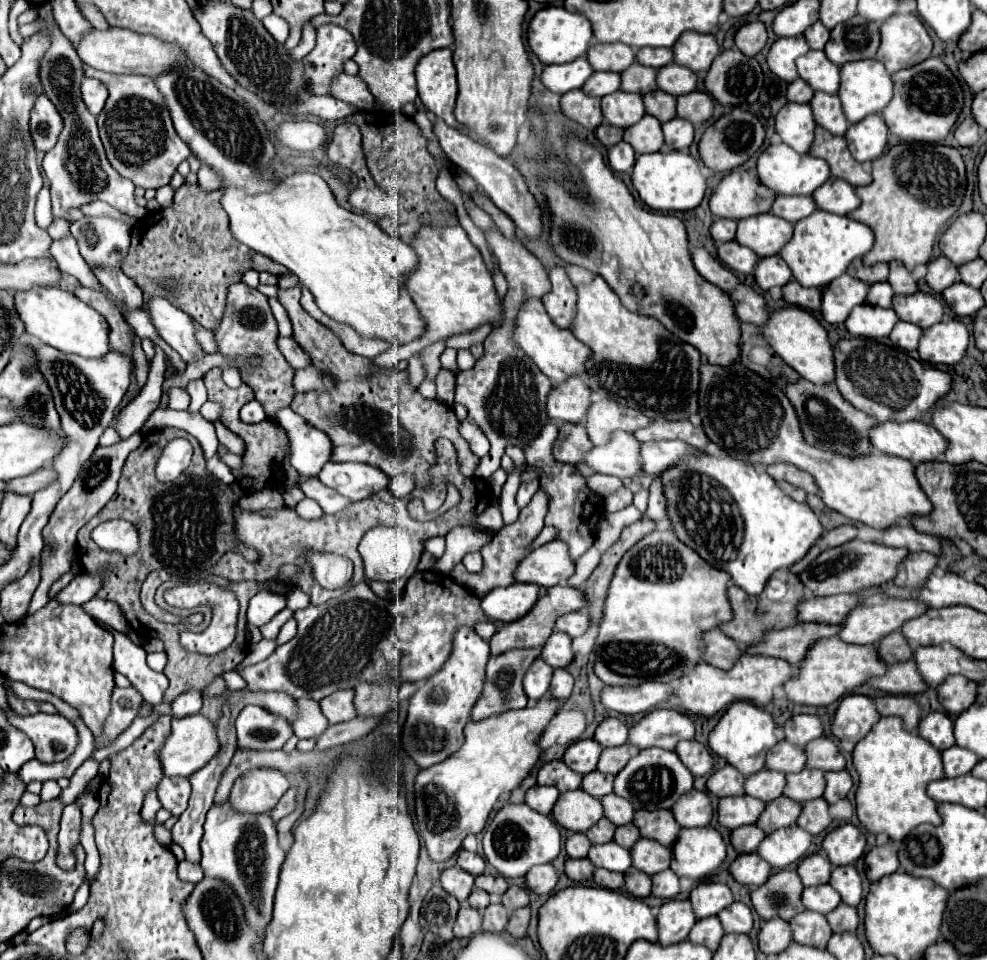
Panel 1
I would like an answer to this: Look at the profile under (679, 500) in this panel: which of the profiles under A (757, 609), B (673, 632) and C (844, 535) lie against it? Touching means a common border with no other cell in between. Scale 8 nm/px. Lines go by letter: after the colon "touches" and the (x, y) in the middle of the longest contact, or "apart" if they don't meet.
A: touches (745, 590)
B: touches (700, 555)
C: touches (808, 551)

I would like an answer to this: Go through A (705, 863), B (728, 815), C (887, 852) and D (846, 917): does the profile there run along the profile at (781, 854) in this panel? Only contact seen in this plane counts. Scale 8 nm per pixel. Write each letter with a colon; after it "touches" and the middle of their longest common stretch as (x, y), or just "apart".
A: apart
B: apart
C: apart
D: apart

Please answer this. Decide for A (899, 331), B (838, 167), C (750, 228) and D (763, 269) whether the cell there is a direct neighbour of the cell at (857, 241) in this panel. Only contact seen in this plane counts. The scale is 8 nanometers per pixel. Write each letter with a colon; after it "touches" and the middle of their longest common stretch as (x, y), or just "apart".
A: apart
B: apart
C: touches (787, 240)
D: touches (787, 265)

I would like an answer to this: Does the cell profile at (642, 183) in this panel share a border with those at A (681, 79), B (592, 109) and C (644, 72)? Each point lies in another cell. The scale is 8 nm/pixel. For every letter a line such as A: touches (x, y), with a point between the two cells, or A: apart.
A: apart
B: apart
C: apart

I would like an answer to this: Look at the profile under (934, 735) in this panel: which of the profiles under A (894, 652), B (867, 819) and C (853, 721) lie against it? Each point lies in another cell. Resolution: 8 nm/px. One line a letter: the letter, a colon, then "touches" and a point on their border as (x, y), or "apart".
A: apart
B: touches (928, 742)
C: apart

